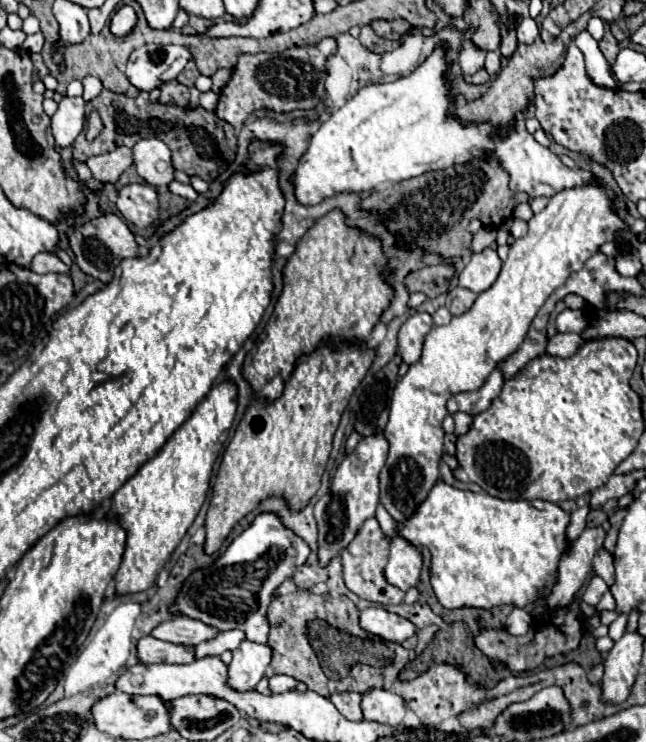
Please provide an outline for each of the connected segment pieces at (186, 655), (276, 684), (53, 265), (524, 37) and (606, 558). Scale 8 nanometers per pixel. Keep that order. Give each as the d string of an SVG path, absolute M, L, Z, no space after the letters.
M146 636L138 642L138 658L144 664L188 664L194 662L194 646L172 644Z
M280 674L280 676L272 676L272 678L270 678L270 690L272 690L272 694L280 694L280 692L292 690L292 688L296 688L296 686L298 686L298 680L292 678L292 676Z
M38 254L34 260L32 260L32 272L36 274L42 274L42 272L60 272L60 274L70 274L70 268L54 254Z
M530 16L524 18L524 20L520 20L516 32L518 32L518 44L532 44L536 40L536 36L540 34L536 20L530 18Z
M598 550L592 562L592 572L594 576L600 576L608 586L614 584L614 564L612 564L612 554L608 550Z

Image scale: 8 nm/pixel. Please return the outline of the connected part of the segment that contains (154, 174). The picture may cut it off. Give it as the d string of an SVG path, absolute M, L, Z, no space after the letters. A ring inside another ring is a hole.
M140 140L136 142L134 150L134 164L138 174L152 186L168 186L174 180L174 166L170 158L170 148L156 140Z

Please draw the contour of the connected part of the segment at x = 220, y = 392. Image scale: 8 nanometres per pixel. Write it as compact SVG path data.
M222 382L208 392L208 396L198 404L198 408L192 412L192 416L168 438L168 442L162 446L162 450L152 460L148 460L112 496L110 510L106 516L112 520L118 520L118 524L126 530L126 550L122 556L122 564L114 576L116 594L128 596L128 594L136 594L136 592L142 592L142 590L148 590L150 586L154 586L156 576L162 572L166 560L172 556L172 552L176 550L176 546L180 544L180 540L184 538L188 528L192 526L196 514L200 512L200 508L206 500L212 468L218 458L218 452L222 450L222 446L228 438L228 430L232 426L234 414L236 414L236 386L232 382Z

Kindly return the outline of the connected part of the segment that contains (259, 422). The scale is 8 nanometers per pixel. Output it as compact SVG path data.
M324 344L298 360L296 370L286 382L284 394L276 402L264 404L254 400L248 406L224 450L212 488L206 514L206 554L218 552L232 528L266 498L282 496L292 510L308 506L310 498L320 488L340 416L354 388L366 376L372 358L374 350L364 350L354 344Z

